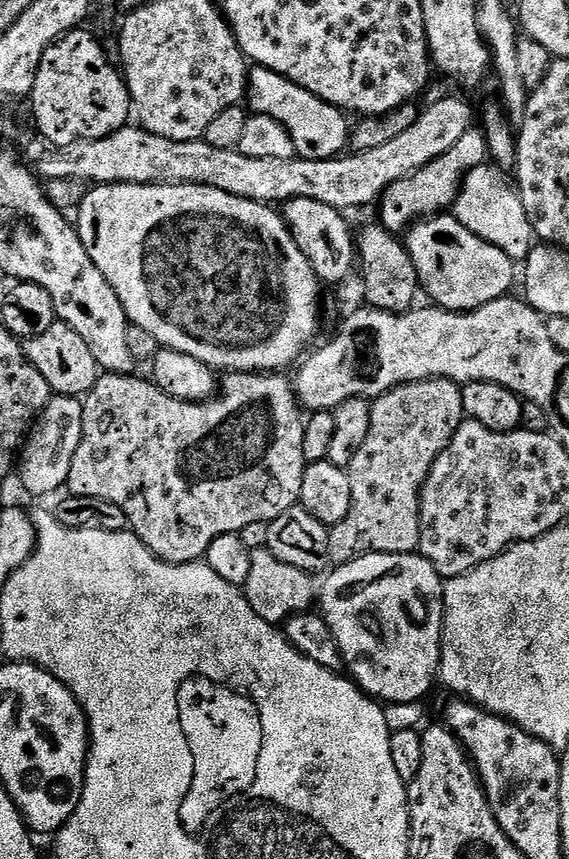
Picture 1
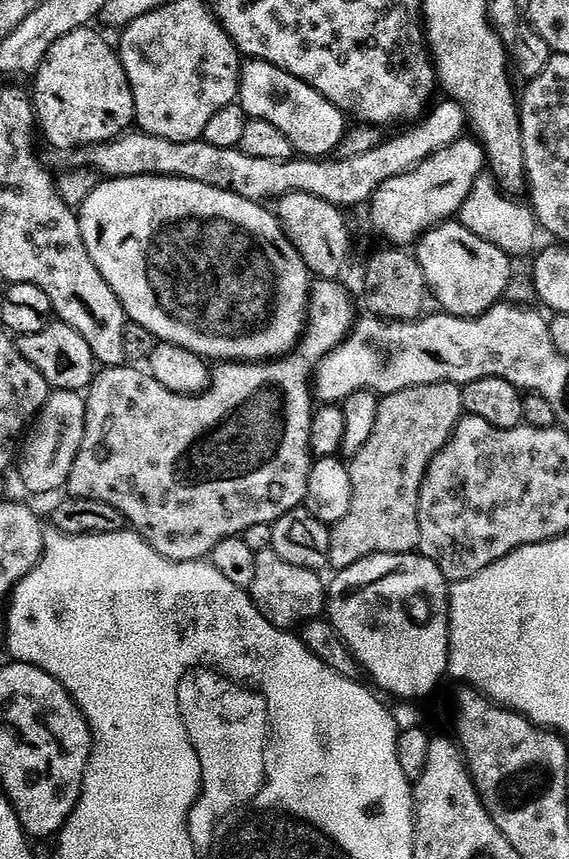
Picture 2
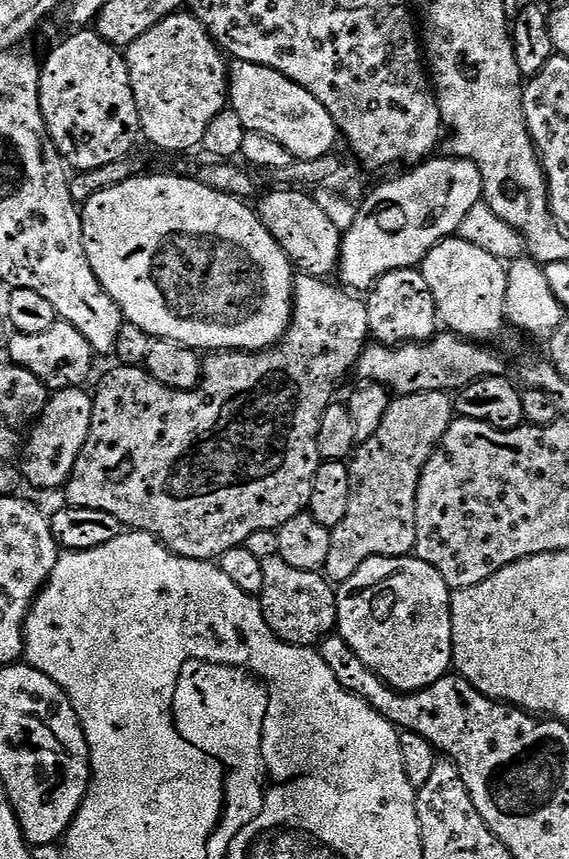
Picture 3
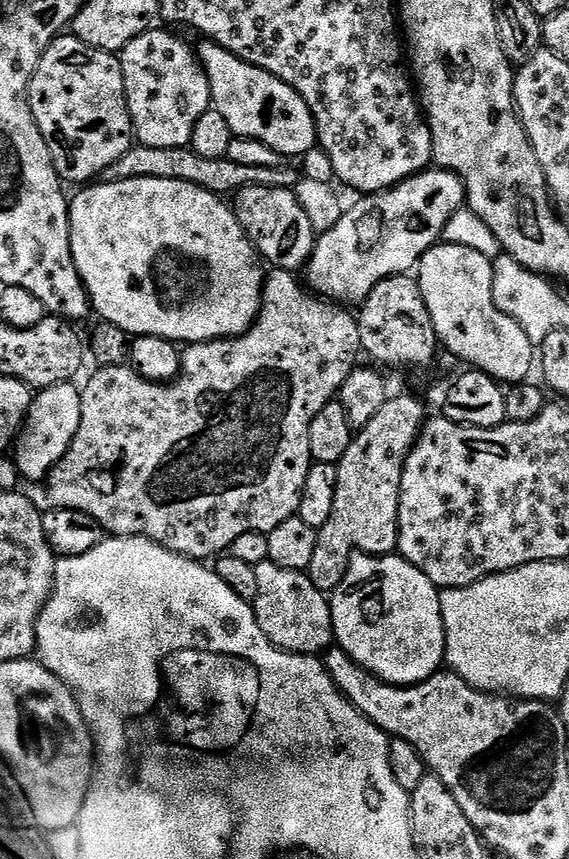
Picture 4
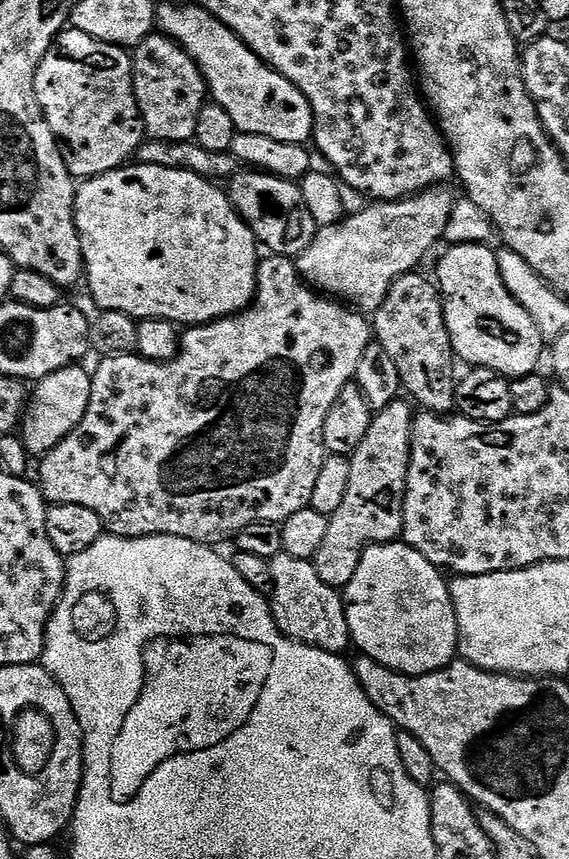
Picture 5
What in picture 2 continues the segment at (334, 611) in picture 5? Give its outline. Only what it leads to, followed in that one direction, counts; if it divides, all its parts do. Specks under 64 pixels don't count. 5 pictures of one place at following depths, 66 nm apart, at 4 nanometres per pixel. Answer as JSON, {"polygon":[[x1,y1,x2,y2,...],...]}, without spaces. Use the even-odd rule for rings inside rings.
{"polygon":[[271,550,257,551,255,558,250,595,258,610,275,628,299,629,325,611,326,584,320,581,321,573,311,572,302,566,290,566,290,562,282,562,282,558,278,558,278,554]]}

